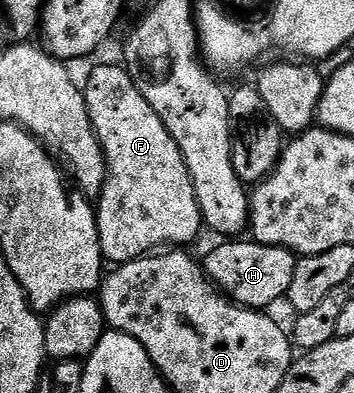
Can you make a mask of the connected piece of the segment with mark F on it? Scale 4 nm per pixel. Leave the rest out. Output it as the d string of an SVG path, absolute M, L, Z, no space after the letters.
M117 64L98 65L89 74L88 81L83 81L82 91L90 122L108 163L108 177L95 205L100 249L105 261L119 266L147 256L161 246L188 246L184 244L190 243L199 234L202 221L194 182L190 178L190 170L186 170L186 162L182 158L182 150L178 150L178 142L170 138L170 130L166 130L162 118L154 114L154 106L146 102L142 90L138 90L127 67Z

